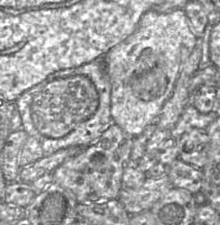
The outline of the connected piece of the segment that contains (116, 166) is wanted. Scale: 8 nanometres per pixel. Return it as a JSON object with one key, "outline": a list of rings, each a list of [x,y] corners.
{"outline":[[[114,122],[98,140],[64,161],[53,173],[53,182],[71,191],[78,203],[118,199],[122,176],[133,145],[133,138]]]}

